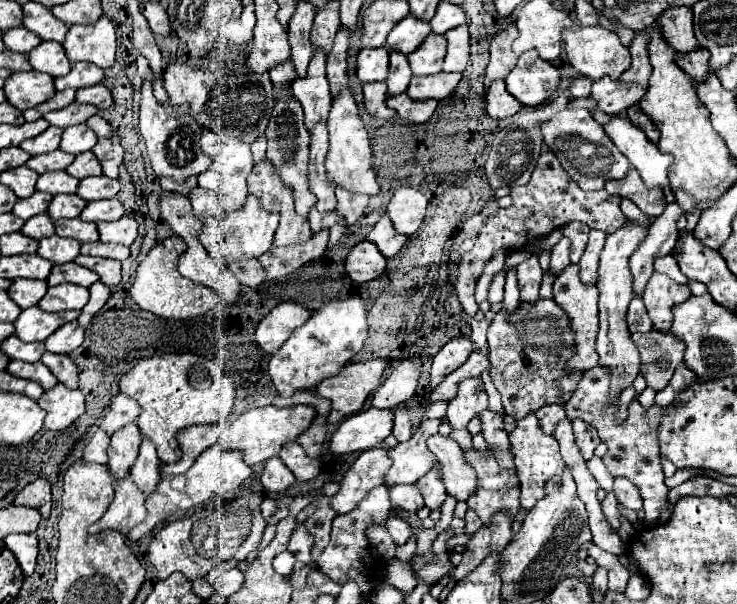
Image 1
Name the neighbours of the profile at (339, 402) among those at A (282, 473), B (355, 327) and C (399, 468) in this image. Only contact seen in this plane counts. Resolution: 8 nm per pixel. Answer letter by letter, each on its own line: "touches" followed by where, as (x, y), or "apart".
A: apart
B: touches (330, 375)
C: apart

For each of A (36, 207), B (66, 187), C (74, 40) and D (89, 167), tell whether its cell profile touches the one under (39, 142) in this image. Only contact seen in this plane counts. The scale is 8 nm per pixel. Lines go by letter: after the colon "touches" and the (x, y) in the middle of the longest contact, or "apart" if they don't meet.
A: apart
B: apart
C: apart
D: apart

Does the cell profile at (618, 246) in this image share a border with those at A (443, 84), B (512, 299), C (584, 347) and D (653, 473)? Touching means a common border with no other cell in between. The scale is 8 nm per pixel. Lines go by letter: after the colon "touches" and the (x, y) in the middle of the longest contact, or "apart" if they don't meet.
A: apart
B: apart
C: touches (598, 323)
D: touches (607, 367)

